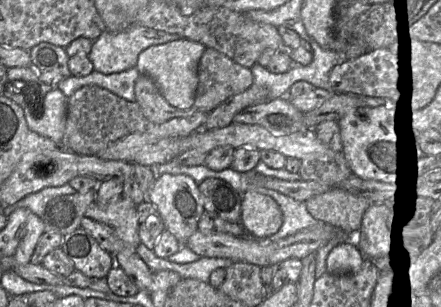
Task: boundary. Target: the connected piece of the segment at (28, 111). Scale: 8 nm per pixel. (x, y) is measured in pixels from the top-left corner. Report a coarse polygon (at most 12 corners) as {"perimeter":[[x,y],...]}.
{"perimeter":[[58,88],[23,108],[28,128],[60,143],[68,97]]}

